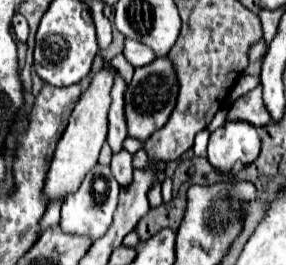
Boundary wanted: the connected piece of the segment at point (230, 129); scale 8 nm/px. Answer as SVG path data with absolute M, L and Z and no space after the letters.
M226 122L210 134L208 162L228 174L236 162L248 166L260 154L260 136L248 122Z

